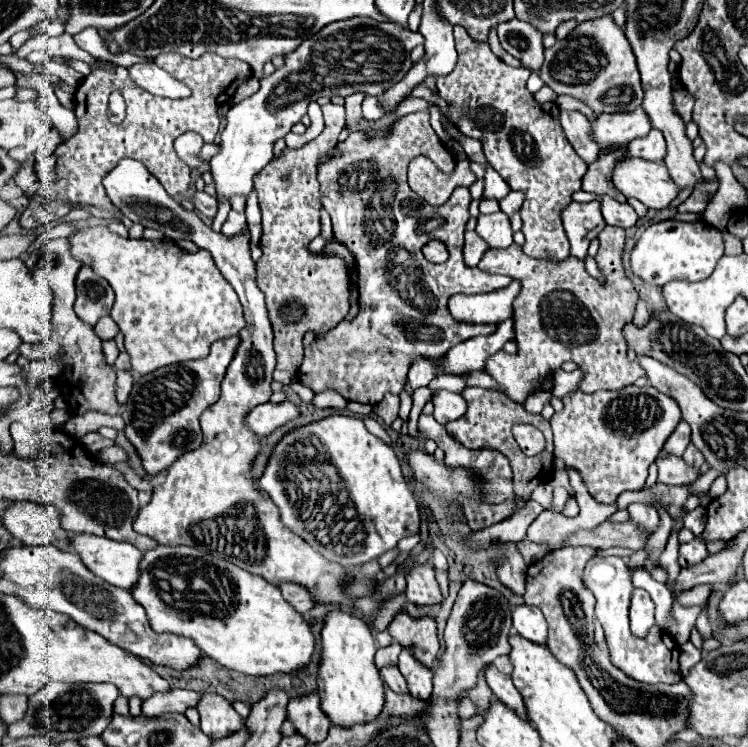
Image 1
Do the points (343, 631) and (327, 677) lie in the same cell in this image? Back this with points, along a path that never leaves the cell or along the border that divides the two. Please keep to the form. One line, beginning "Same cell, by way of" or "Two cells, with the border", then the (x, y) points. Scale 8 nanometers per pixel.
Same cell, by way of (336, 646)

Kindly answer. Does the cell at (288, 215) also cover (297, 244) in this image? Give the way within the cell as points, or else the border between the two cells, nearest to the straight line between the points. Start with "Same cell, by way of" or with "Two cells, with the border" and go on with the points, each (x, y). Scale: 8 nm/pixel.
Same cell, by way of (291, 228), (300, 243)

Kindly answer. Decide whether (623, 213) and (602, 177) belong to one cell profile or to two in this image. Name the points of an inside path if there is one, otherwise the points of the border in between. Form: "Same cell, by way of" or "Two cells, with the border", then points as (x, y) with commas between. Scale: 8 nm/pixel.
Two cells, with the border (601, 197), (608, 195), (611, 196), (614, 200), (617, 200), (618, 202), (627, 203)

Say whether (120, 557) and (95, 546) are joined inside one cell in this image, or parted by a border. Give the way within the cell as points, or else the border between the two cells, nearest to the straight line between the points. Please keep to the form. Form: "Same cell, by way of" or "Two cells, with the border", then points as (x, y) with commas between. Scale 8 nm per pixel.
Same cell, by way of (104, 548)

